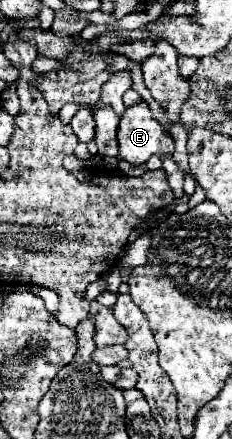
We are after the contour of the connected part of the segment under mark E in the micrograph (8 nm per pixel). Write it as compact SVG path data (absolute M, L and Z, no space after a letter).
M139 102L123 112L117 130L117 140L117 160L125 160L135 166L145 164L153 154L171 156L175 148L169 130L165 130L153 118L147 102Z

